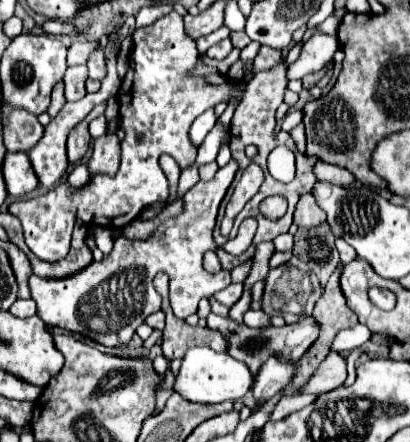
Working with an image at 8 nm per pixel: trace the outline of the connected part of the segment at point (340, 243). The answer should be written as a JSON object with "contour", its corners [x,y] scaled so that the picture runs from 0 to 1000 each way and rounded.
{"contour":[[[820,538],[820,561],[824,561],[824,570],[829,570],[829,588],[834,588],[839,597],[849,597],[849,593],[859,593],[859,588],[868,584],[863,561],[859,561],[849,548],[839,548],[834,538]]]}

